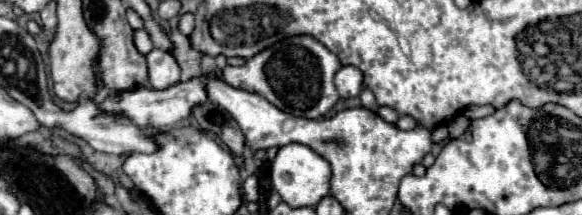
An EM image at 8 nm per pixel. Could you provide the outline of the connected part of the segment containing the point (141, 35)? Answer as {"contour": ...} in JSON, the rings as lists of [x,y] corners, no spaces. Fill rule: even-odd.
{"contour":[[[143,29],[135,31],[135,45],[137,45],[137,49],[139,49],[143,55],[147,55],[147,53],[153,49],[153,43],[151,43],[149,35],[147,35]]]}

